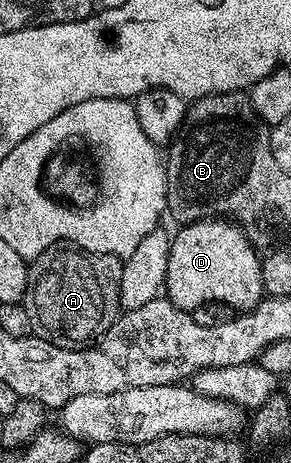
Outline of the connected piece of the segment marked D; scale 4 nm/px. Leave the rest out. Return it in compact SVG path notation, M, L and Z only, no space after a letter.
M224 219L196 221L192 225L177 228L168 247L168 270L164 289L168 300L179 309L196 311L207 301L221 301L232 311L255 309L265 296L261 258L248 242L243 228Z

